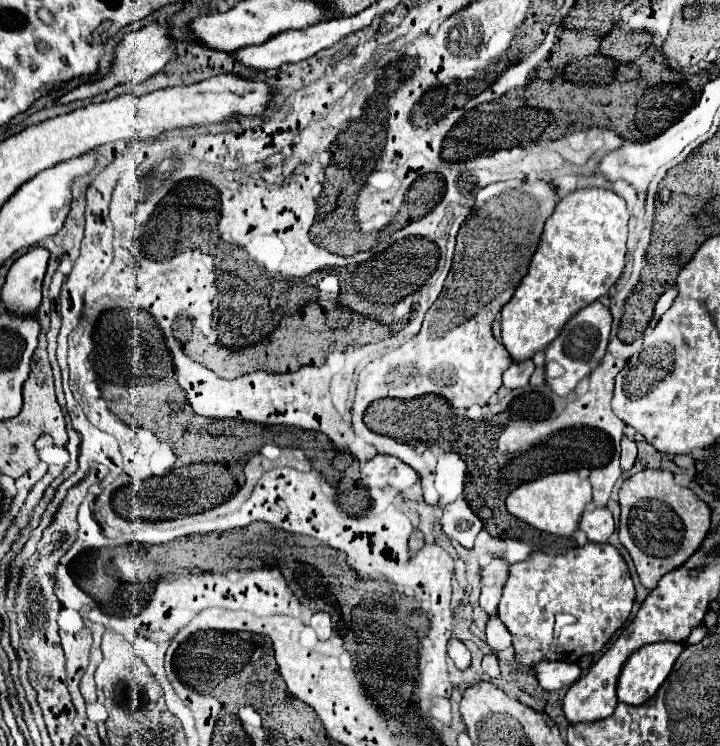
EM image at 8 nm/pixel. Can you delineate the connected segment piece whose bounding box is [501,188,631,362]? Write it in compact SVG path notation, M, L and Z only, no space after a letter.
M605 188L575 190L557 202L555 212L545 222L529 272L501 310L503 346L515 362L529 360L535 352L545 350L575 312L607 294L619 280L631 216L625 200L613 198L613 194Z

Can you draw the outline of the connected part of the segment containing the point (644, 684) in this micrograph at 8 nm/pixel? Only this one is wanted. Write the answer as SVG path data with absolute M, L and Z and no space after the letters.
M655 642L655 644L647 644L643 648L635 650L627 658L627 662L623 664L619 680L617 680L619 702L639 706L645 700L649 700L657 692L657 688L663 684L663 680L669 676L671 668L673 668L673 664L681 652L683 652L683 644L677 644L677 642Z

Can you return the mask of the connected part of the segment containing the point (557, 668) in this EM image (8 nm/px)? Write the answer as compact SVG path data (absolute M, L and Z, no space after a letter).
M539 662L535 664L535 678L545 690L561 690L579 680L581 670L571 662Z

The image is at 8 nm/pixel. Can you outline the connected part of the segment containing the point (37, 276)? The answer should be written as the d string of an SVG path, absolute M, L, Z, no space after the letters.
M31 248L27 254L17 258L7 272L5 284L1 288L1 304L7 312L15 312L17 316L31 316L41 304L41 280L45 276L49 252L45 248Z

